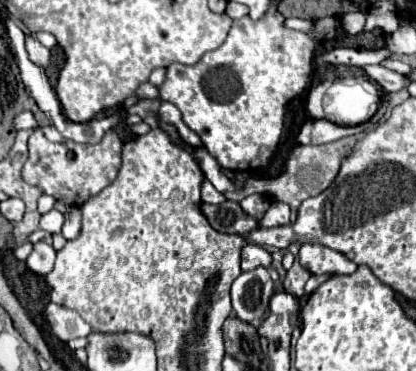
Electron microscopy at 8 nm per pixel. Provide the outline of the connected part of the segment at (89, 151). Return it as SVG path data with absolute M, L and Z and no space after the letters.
M55 126L37 128L29 138L29 160L23 166L23 178L63 204L81 206L117 178L121 166L121 146L123 142L115 130L107 132L99 144L91 146L73 142L67 144Z

